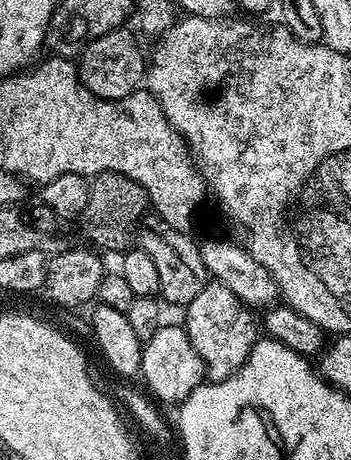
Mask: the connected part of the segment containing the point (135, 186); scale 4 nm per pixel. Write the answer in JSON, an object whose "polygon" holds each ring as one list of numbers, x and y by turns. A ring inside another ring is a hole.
{"polygon":[[102,172,95,175,90,182,90,200,86,200,86,208,82,215,84,234,91,245,96,248,105,246,108,250,123,251,137,241,140,223,149,213,148,193,130,176,118,172]]}

